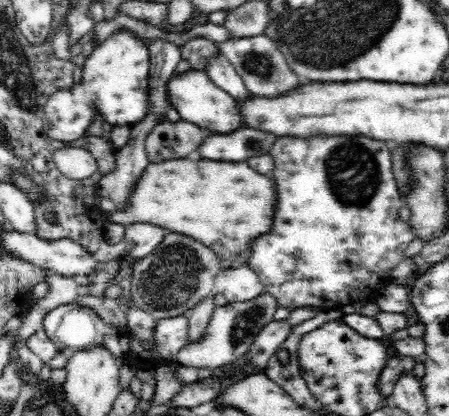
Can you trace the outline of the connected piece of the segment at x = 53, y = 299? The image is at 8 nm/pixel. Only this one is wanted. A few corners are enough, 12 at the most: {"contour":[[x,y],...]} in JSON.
{"contour":[[44,269],[48,291],[16,331],[28,339],[44,329],[44,317],[58,305],[74,303],[78,283]]}

